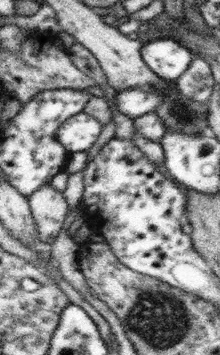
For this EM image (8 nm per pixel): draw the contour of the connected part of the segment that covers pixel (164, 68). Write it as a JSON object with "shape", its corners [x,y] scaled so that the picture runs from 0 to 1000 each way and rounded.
{"shape":[[[723,107],[650,124],[641,161],[700,208],[759,228],[818,220],[886,163],[841,127],[786,110]]]}

